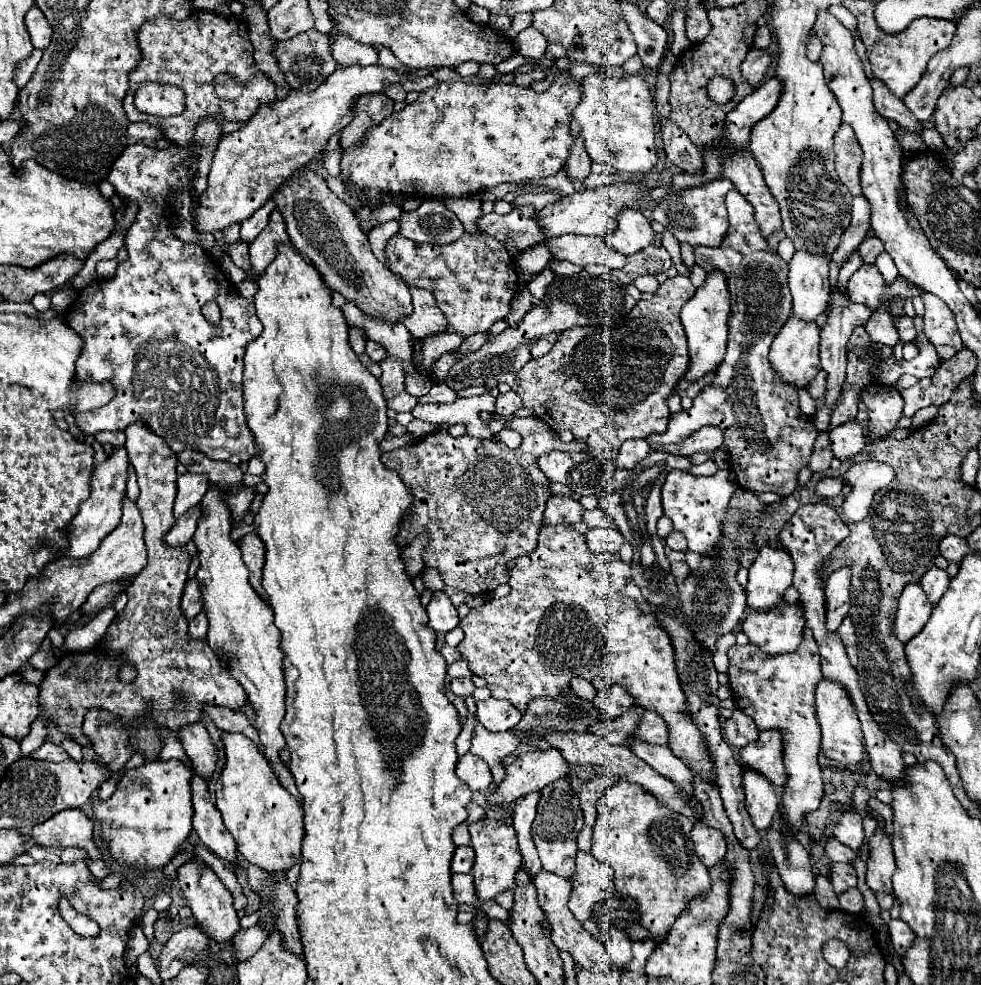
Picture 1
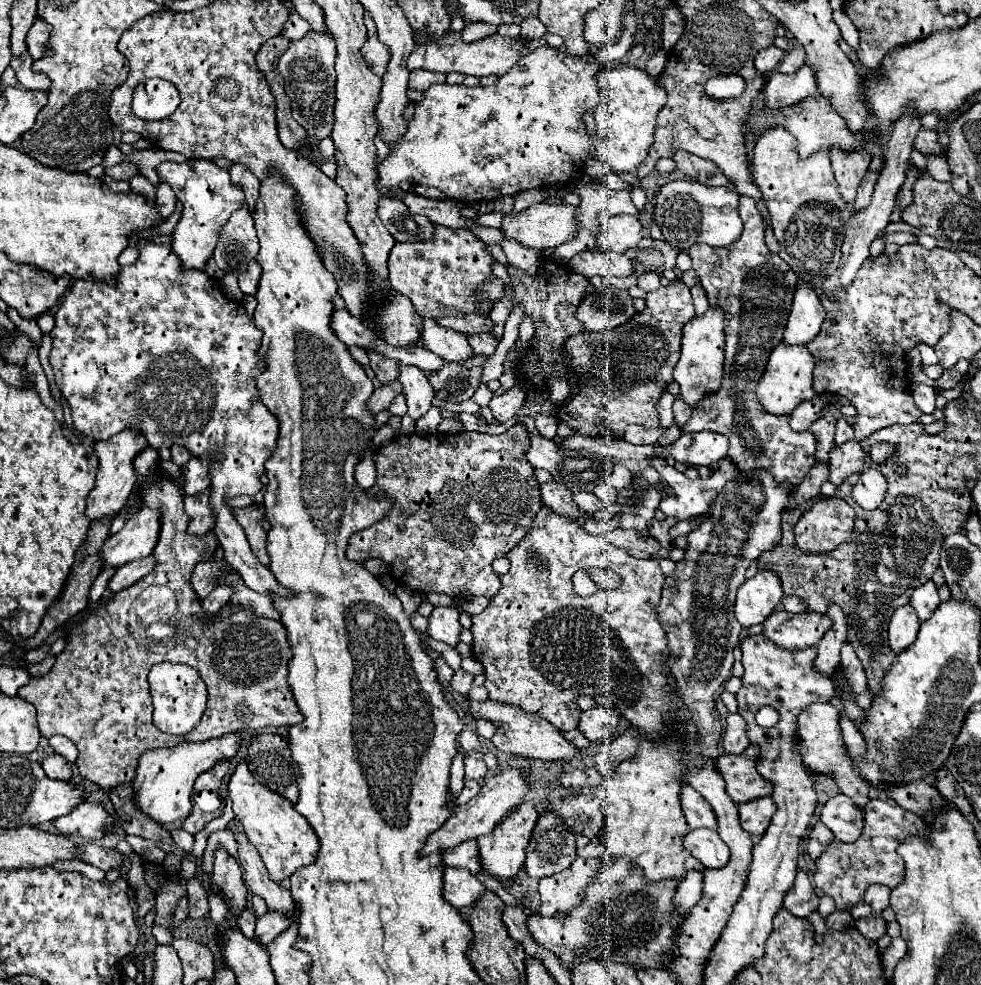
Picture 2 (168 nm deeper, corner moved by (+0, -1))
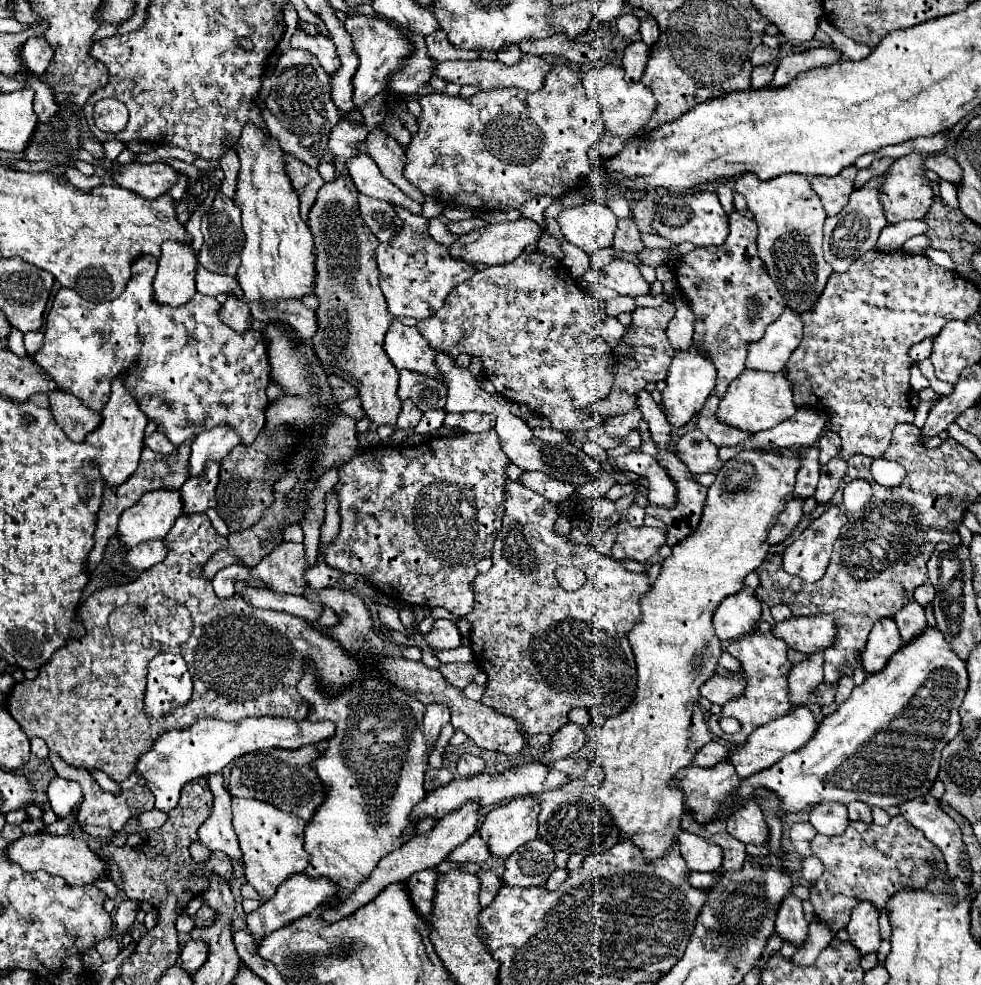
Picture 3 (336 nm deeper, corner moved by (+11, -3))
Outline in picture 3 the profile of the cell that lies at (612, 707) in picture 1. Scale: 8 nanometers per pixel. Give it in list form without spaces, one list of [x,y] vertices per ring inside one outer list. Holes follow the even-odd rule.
[[[568,722],[564,724],[554,736],[552,736],[552,746],[550,750],[542,756],[542,762],[552,762],[558,758],[566,758],[574,752],[578,752],[586,744],[586,732],[582,726]]]

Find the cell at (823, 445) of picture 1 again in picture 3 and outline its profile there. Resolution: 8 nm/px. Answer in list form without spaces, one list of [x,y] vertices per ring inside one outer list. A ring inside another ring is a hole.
[[[794,496],[786,506],[784,510],[780,512],[776,524],[772,526],[770,534],[768,534],[768,542],[770,544],[778,544],[778,542],[784,542],[786,536],[796,528],[796,524],[800,522],[802,518],[802,508],[804,508],[804,498],[798,498]]]

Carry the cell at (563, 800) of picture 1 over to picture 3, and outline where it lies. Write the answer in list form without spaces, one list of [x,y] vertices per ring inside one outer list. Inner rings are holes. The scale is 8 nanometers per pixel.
[[[534,838],[528,844],[520,846],[520,850],[506,858],[506,870],[502,882],[508,886],[542,886],[548,880],[548,874],[556,870],[554,864],[554,848],[542,840]]]

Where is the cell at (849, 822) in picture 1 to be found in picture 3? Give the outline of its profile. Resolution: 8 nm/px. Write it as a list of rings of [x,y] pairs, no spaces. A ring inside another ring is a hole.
[[[820,802],[810,810],[810,824],[818,834],[840,836],[850,824],[846,806],[840,802]]]

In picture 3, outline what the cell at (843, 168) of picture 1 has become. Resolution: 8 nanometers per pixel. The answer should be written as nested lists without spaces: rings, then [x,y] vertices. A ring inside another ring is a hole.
[[[852,164],[836,176],[814,176],[812,178],[812,186],[816,194],[820,196],[828,216],[836,216],[848,204],[850,192],[854,190],[856,174],[858,174],[858,168]]]

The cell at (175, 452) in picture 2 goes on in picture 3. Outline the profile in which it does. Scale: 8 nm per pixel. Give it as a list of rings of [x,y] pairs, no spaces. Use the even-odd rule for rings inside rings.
[[[158,430],[146,438],[146,446],[148,446],[150,450],[158,452],[158,454],[164,454],[164,456],[172,456],[172,454],[178,452],[176,446],[172,446],[172,442],[170,442],[164,434],[160,434]]]

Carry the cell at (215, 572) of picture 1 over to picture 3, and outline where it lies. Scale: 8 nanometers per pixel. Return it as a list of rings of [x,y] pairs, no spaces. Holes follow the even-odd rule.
[[[324,607],[321,617],[315,622],[309,622],[309,625],[314,629],[323,629],[335,626],[338,624],[338,617],[331,608]]]

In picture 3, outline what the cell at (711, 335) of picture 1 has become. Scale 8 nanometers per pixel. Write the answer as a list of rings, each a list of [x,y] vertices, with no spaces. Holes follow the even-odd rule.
[[[690,346],[688,350],[676,350],[672,364],[668,368],[666,388],[662,392],[662,408],[668,422],[674,428],[684,426],[696,412],[700,412],[706,398],[712,394],[714,386],[716,386],[716,368],[712,366],[712,360],[700,352],[698,346]]]

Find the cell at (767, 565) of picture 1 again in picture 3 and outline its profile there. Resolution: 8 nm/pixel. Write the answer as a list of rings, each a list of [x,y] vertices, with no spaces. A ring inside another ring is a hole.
[[[740,590],[724,598],[724,602],[720,602],[720,606],[716,608],[714,630],[722,640],[742,638],[756,628],[760,614],[760,600],[754,596],[754,592]]]

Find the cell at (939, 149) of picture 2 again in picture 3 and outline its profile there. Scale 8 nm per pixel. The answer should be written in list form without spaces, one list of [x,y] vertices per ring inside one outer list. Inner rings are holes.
[[[936,152],[936,154],[930,154],[930,156],[924,160],[924,164],[926,164],[928,170],[936,172],[942,180],[948,180],[948,182],[952,182],[952,184],[958,184],[960,178],[962,178],[960,166],[958,166],[956,160],[954,160],[952,156],[948,156],[948,154],[938,154],[938,152]]]

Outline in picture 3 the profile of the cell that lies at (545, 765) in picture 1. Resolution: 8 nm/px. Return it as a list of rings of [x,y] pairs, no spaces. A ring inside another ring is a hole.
[[[464,802],[464,806],[460,806],[458,810],[446,814],[444,818],[440,818],[436,822],[436,826],[426,832],[426,834],[416,834],[408,844],[404,844],[400,850],[394,850],[390,852],[388,856],[384,856],[376,868],[372,870],[370,878],[366,882],[360,884],[360,888],[354,890],[354,894],[348,896],[346,902],[342,902],[336,910],[328,910],[324,912],[324,920],[328,922],[334,922],[334,920],[340,920],[344,916],[348,916],[350,912],[358,910],[360,906],[364,906],[366,902],[370,902],[386,884],[392,884],[392,882],[404,882],[408,880],[414,872],[420,872],[420,870],[426,870],[426,868],[436,868],[456,846],[464,844],[476,830],[478,830],[478,814],[480,814],[480,804],[478,802]]]

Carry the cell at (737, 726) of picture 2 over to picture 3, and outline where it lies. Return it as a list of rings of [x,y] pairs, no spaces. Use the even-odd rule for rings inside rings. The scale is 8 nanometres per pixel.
[[[708,742],[708,744],[700,750],[700,754],[696,754],[694,764],[708,768],[708,766],[716,766],[716,764],[718,764],[720,760],[724,760],[726,756],[728,756],[728,748],[726,748],[724,744]]]

